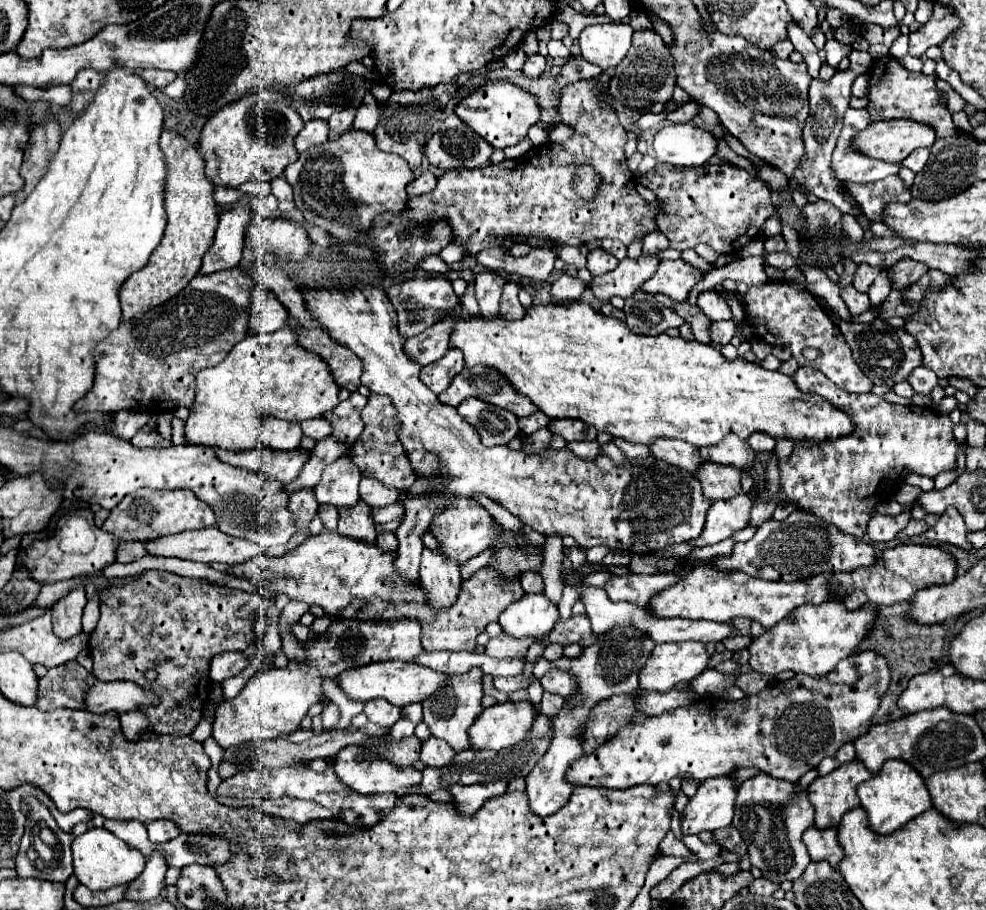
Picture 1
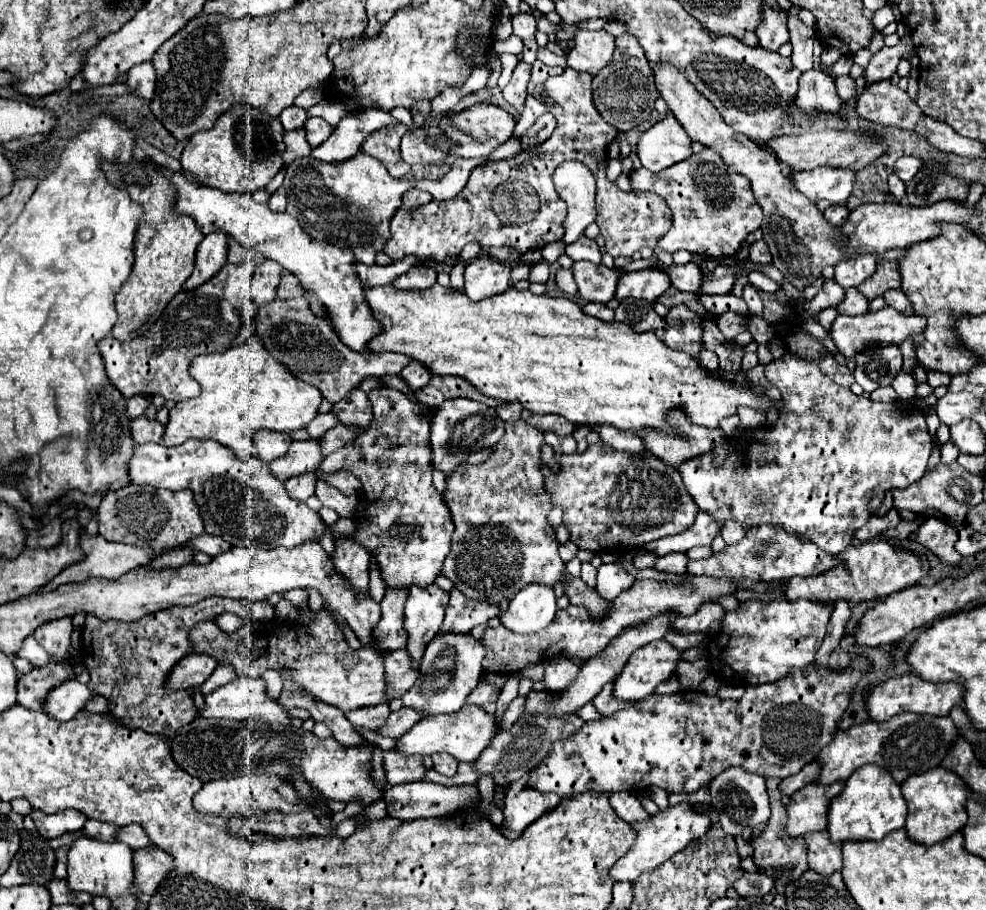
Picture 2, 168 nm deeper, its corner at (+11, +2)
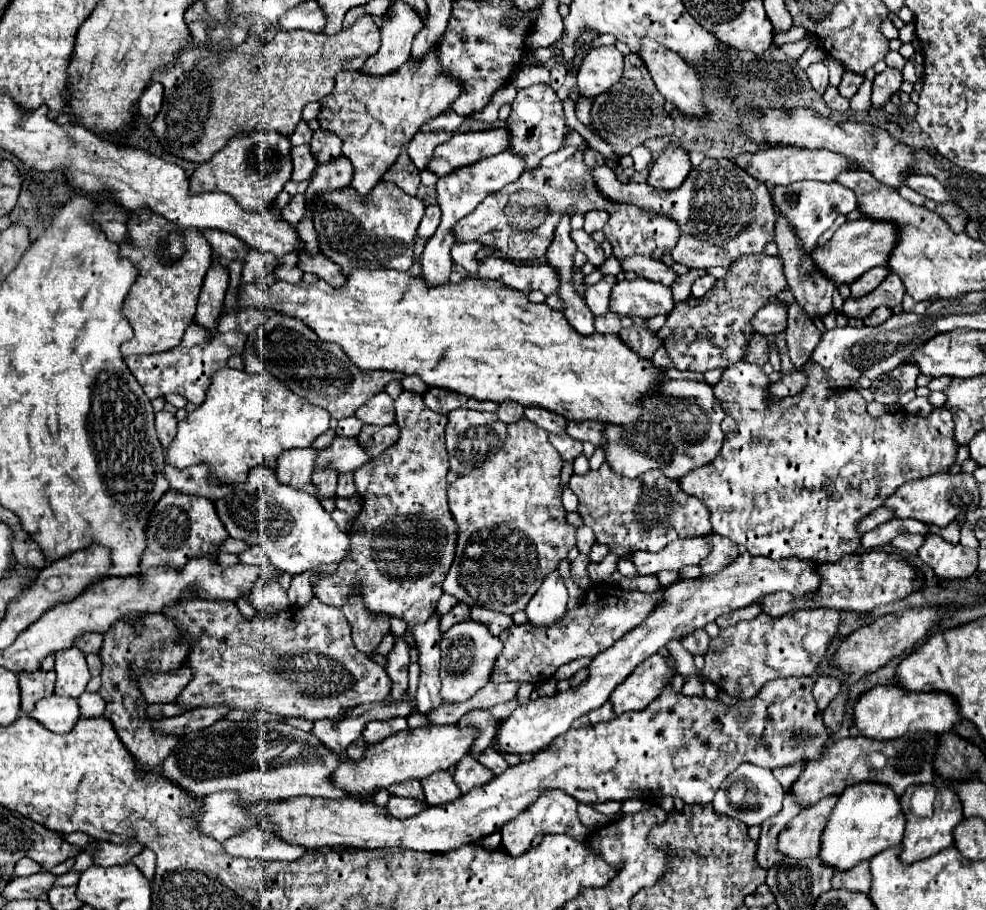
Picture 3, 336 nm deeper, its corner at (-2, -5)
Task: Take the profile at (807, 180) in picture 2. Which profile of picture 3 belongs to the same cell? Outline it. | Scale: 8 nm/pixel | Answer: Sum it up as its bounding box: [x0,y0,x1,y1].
[773,182,857,250]

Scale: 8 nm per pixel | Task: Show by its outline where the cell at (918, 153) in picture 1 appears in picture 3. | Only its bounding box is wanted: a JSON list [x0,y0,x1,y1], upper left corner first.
[905,174,953,202]

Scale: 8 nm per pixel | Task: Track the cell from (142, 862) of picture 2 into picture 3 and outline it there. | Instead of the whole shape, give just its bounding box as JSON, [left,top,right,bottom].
[131,848,157,880]

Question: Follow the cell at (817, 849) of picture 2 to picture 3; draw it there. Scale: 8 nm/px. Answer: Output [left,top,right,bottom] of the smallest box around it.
[833,862,871,894]

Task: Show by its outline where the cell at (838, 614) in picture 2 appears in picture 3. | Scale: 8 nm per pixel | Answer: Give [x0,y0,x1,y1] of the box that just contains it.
[813,676,841,710]

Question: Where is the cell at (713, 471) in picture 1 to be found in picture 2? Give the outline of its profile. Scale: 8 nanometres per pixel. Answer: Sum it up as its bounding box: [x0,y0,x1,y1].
[678,353,932,555]

